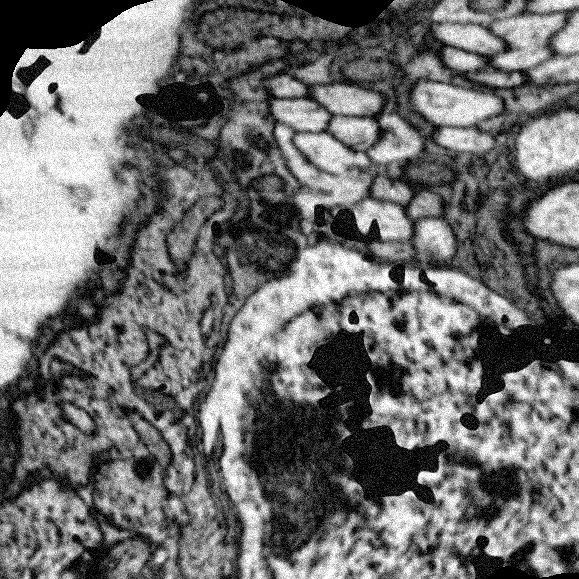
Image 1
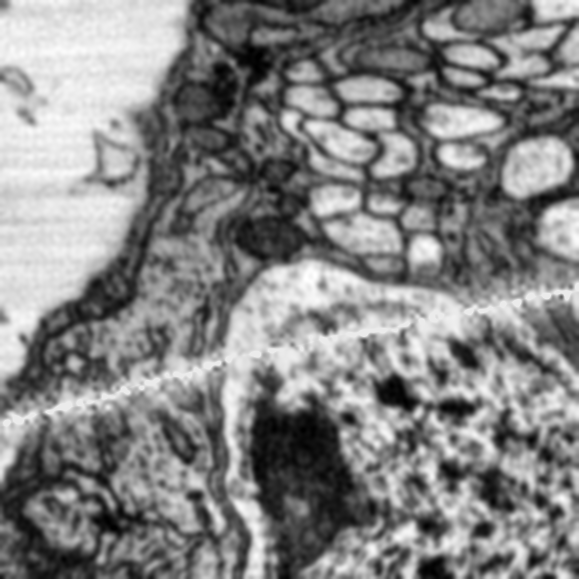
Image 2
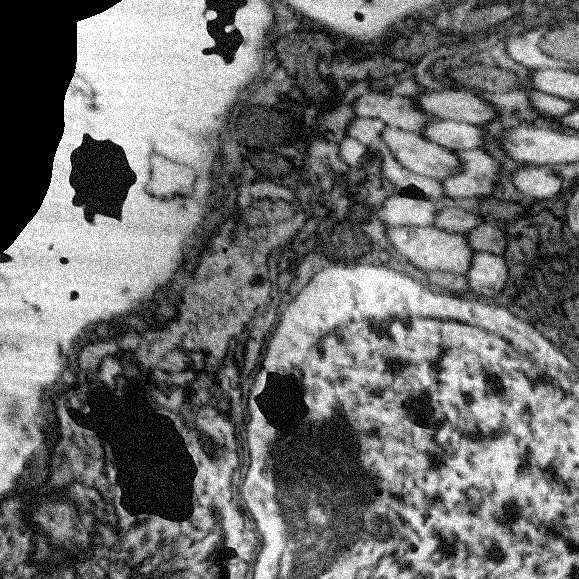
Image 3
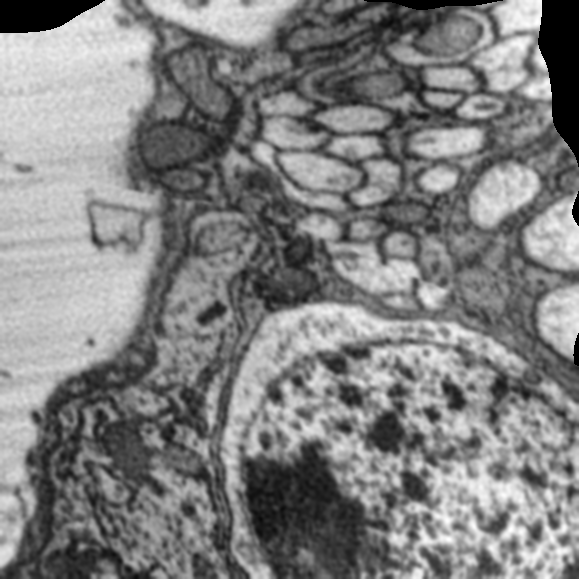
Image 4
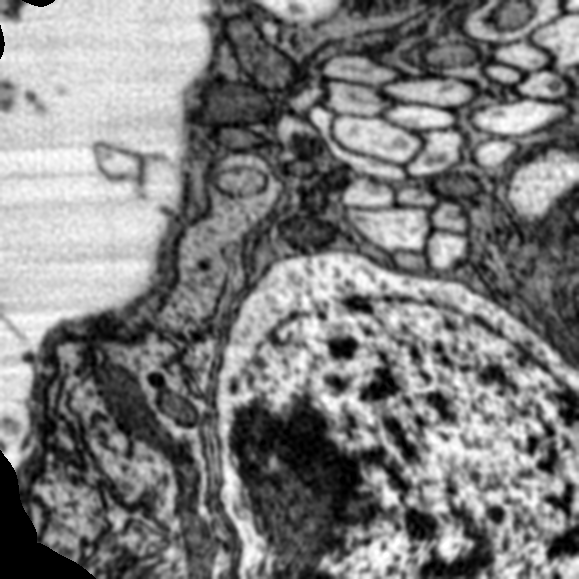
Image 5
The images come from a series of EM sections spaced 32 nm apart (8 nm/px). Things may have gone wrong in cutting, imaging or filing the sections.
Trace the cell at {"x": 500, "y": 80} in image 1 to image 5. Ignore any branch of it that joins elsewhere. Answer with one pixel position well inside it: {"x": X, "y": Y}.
{"x": 542, "y": 84}

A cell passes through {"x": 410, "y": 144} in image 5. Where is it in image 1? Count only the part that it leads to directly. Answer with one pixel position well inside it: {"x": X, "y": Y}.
{"x": 329, "y": 155}

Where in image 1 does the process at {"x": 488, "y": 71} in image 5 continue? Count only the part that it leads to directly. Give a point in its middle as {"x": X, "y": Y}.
{"x": 456, "y": 59}

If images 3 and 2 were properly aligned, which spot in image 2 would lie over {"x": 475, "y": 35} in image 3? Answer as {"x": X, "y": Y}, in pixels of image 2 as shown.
{"x": 390, "y": 17}

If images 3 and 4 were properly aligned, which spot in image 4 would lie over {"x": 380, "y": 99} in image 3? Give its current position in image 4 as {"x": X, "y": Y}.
{"x": 277, "y": 97}

